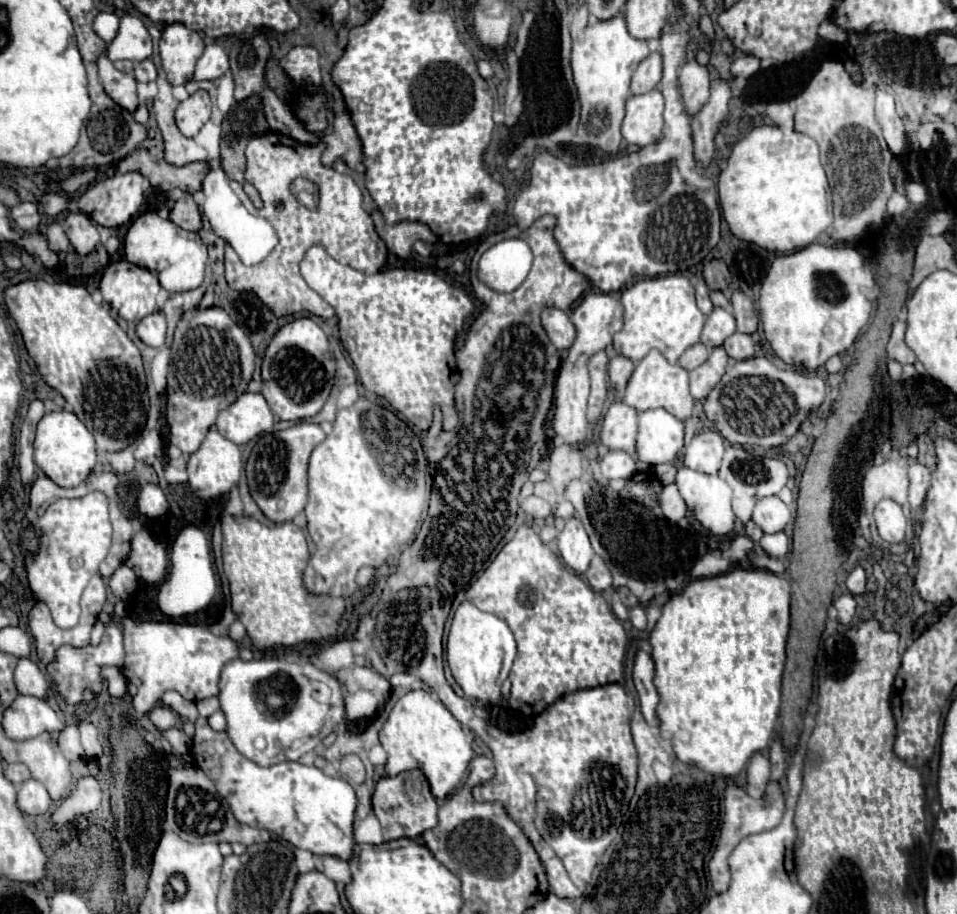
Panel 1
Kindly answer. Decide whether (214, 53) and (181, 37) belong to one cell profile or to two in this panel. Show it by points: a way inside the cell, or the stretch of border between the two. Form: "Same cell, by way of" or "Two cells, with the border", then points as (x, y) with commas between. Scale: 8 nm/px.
Two cells, with the border (194, 80), (196, 64), (197, 61), (201, 58), (203, 51), (205, 50), (207, 41)

